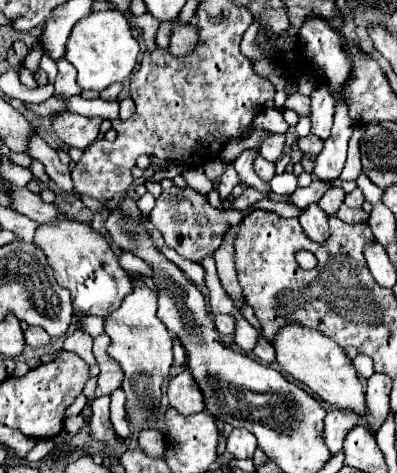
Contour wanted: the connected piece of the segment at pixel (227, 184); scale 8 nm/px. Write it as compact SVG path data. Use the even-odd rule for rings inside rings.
M224 162L224 166L226 166L226 172L222 174L222 178L218 182L218 194L220 194L222 200L228 200L234 186L240 184L240 178L238 178L238 174L236 174L236 170L234 170L234 166L230 162Z

